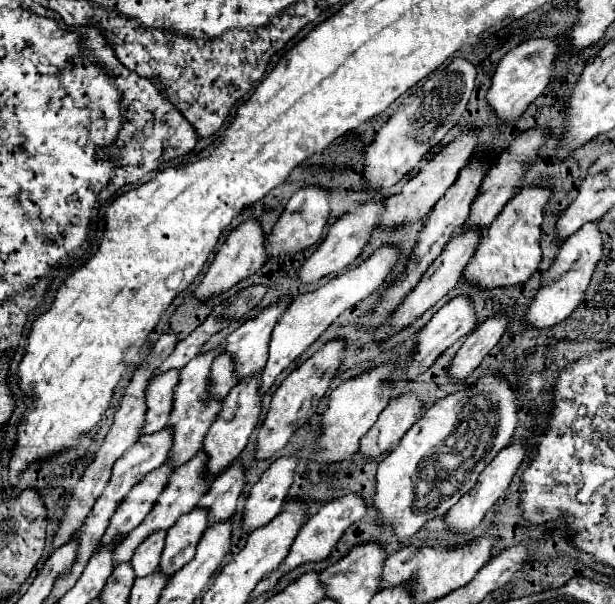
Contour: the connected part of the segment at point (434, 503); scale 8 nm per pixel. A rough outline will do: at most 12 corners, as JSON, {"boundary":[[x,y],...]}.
{"boundary":[[501,372],[437,400],[379,464],[399,542],[445,514],[509,444]]}

